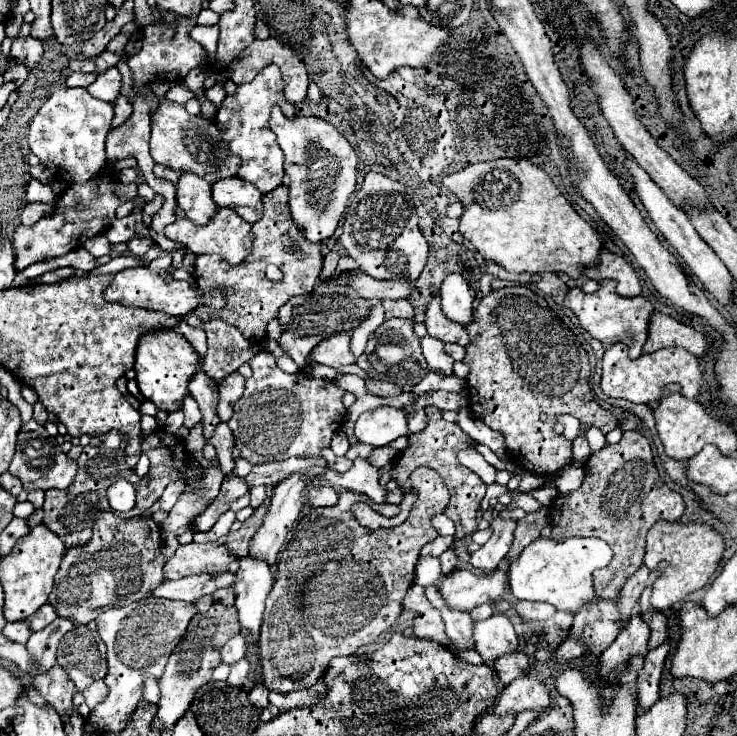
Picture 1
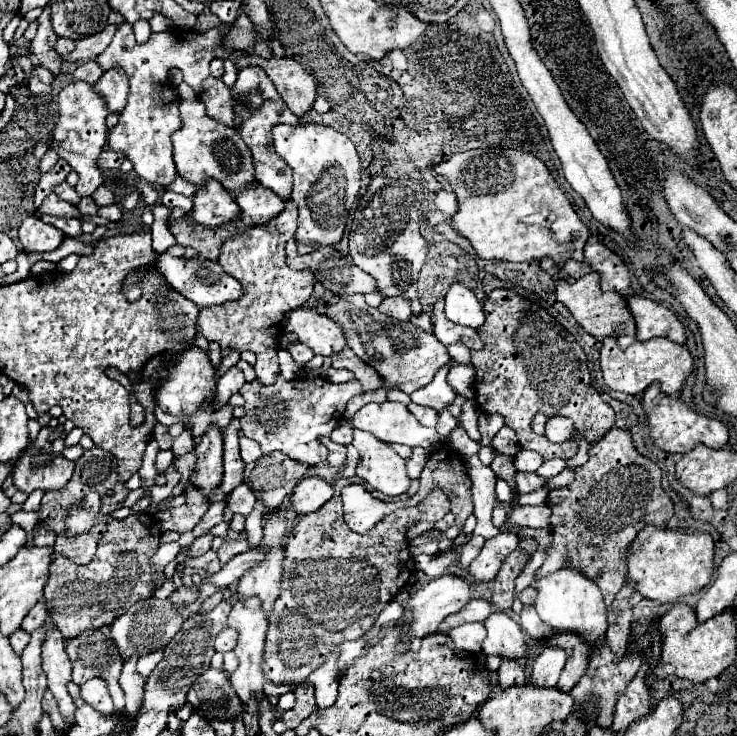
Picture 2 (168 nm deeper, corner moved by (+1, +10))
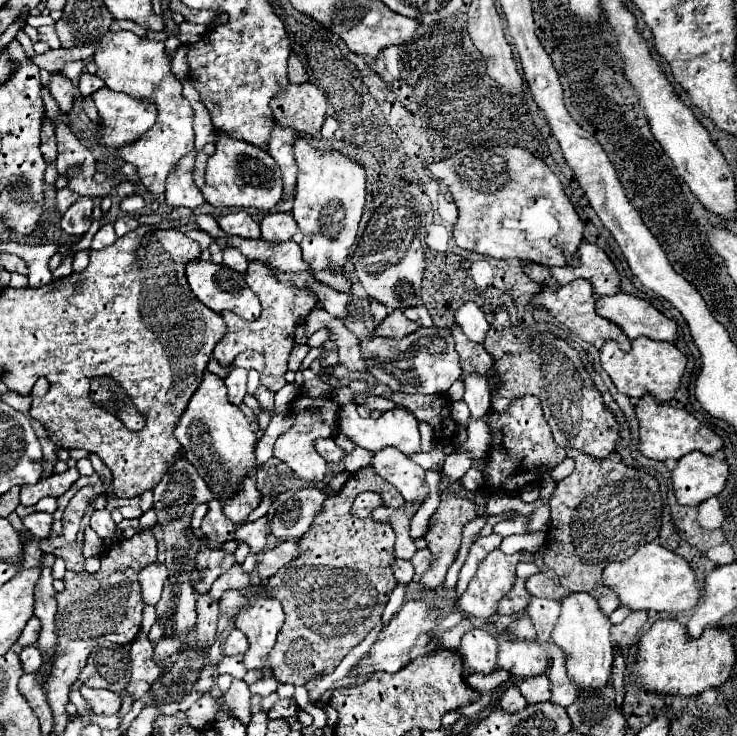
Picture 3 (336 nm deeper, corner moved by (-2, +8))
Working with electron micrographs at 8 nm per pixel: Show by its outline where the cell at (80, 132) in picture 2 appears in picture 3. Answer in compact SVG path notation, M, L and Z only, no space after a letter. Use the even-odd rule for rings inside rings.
M81 197L77 203L73 203L73 207L69 207L69 211L65 211L61 219L61 229L73 237L85 235L93 223L91 213L93 213L93 197Z

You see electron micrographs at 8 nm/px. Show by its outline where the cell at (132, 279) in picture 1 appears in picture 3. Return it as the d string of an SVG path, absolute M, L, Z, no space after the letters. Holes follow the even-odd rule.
M211 261L189 263L187 281L189 281L193 293L197 295L197 299L217 313L227 309L227 311L233 311L233 313L241 315L245 321L255 321L261 315L261 303L259 303L257 295L245 283L245 277L241 273L237 273L235 269L227 267L227 265L217 265L217 263L211 263Z

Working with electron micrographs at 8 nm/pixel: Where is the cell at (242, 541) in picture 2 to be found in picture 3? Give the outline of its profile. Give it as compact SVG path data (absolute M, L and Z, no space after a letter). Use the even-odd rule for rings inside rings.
M233 565L227 573L223 573L223 575L213 583L209 595L211 595L211 599L219 601L227 589L235 589L235 591L241 591L241 593L243 593L249 585L251 585L251 579L241 571L241 565Z

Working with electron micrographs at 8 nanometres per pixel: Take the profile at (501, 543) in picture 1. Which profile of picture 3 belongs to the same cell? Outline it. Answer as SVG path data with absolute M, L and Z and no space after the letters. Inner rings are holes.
M501 549L491 551L491 553L481 561L477 573L475 573L473 579L469 581L467 591L459 597L459 601L457 601L457 611L451 611L451 613L441 621L441 625L439 625L439 629L437 629L437 639L439 639L447 629L451 629L455 623L459 623L463 617L487 619L487 617L495 615L497 603L499 603L499 601L511 591L511 587L515 585L515 577L517 577L517 575L515 575L515 567L517 567L519 561L521 561L521 563L531 563L533 557L531 557L531 553L527 553L527 551L519 551L519 553L513 553L513 555L505 555Z

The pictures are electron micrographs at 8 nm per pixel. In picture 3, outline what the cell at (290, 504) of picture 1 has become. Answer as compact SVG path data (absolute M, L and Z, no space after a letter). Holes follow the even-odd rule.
M253 587L249 593L249 607L239 613L237 617L237 629L241 629L249 639L249 651L245 653L245 669L259 669L263 671L263 677L271 677L271 667L267 661L269 651L275 645L277 633L283 625L283 607L277 599L265 597L263 587Z

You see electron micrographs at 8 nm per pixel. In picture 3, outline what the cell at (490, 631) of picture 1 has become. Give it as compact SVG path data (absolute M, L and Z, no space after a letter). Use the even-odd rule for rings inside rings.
M503 633L499 641L499 667L515 677L535 677L547 671L551 655L537 641L511 641Z

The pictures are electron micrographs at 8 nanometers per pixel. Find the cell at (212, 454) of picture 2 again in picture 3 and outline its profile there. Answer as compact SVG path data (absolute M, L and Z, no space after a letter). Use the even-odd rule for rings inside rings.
M219 499L209 501L209 513L203 517L201 533L209 541L209 547L219 549L223 543L231 541L235 535L235 527L223 515L223 503Z

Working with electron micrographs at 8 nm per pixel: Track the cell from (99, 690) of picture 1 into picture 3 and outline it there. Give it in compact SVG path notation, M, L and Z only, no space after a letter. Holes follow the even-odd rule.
M81 685L81 693L87 701L93 703L95 715L115 715L121 707L121 693L109 689L91 689Z

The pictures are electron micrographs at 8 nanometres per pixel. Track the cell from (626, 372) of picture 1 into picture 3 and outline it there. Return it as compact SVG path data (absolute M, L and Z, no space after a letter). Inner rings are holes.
M637 337L631 341L631 351L625 353L619 349L619 345L615 341L605 341L601 351L599 351L599 359L601 359L601 367L605 369L605 373L611 377L611 381L615 383L615 387L627 395L627 397L643 397L643 395L653 395L657 401L669 401L673 399L681 375L685 371L687 359L685 355L673 345L673 343L665 343L665 341L651 341L647 337Z

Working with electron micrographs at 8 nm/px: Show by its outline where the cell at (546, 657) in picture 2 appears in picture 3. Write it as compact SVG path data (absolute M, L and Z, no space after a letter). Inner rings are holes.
M547 673L519 681L519 691L521 691L521 695L525 697L527 703L549 701L551 691L549 691L549 677L547 677Z

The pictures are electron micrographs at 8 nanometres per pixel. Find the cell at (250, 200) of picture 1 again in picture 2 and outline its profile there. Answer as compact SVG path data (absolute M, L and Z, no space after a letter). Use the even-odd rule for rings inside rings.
M252 183L246 189L240 189L234 195L240 211L244 217L250 217L252 223L262 225L268 221L268 217L276 217L282 211L282 199L266 189L262 183Z

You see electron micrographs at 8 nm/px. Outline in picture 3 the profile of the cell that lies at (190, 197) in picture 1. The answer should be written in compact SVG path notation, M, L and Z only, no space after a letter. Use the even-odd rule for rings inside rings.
M245 211L223 215L217 219L217 223L227 235L237 235L243 239L259 239L261 237L259 223L255 223Z

